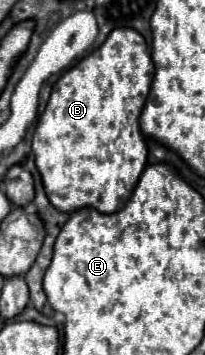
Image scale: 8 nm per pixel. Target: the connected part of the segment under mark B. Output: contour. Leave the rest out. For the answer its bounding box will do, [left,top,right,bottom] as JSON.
[32,27,154,213]

